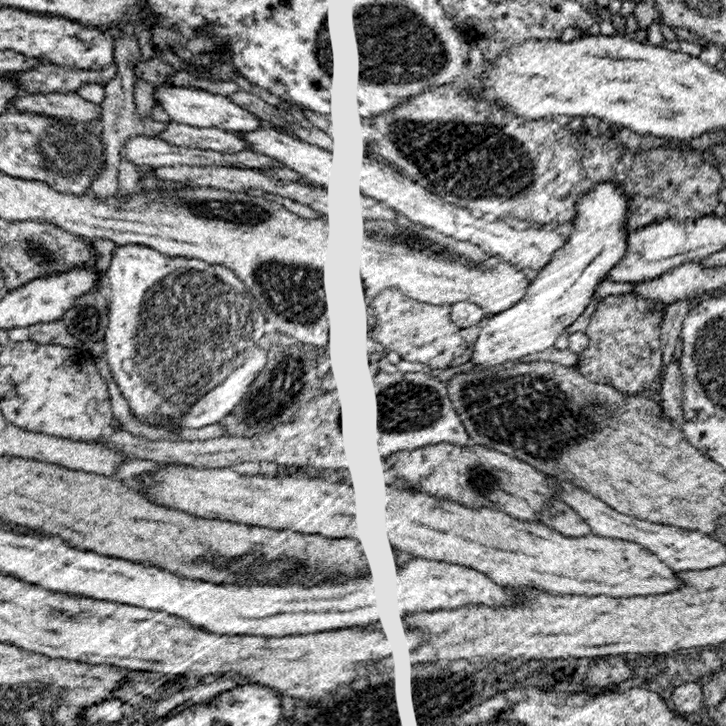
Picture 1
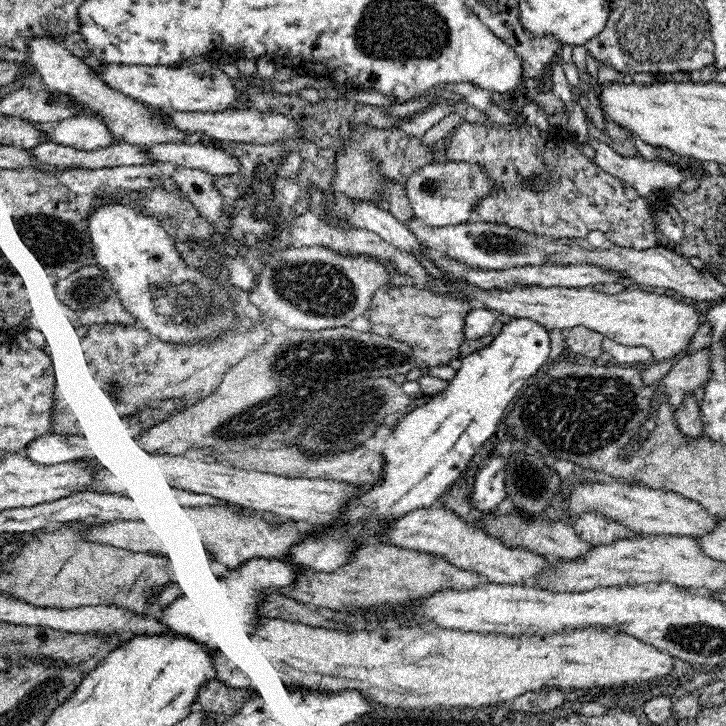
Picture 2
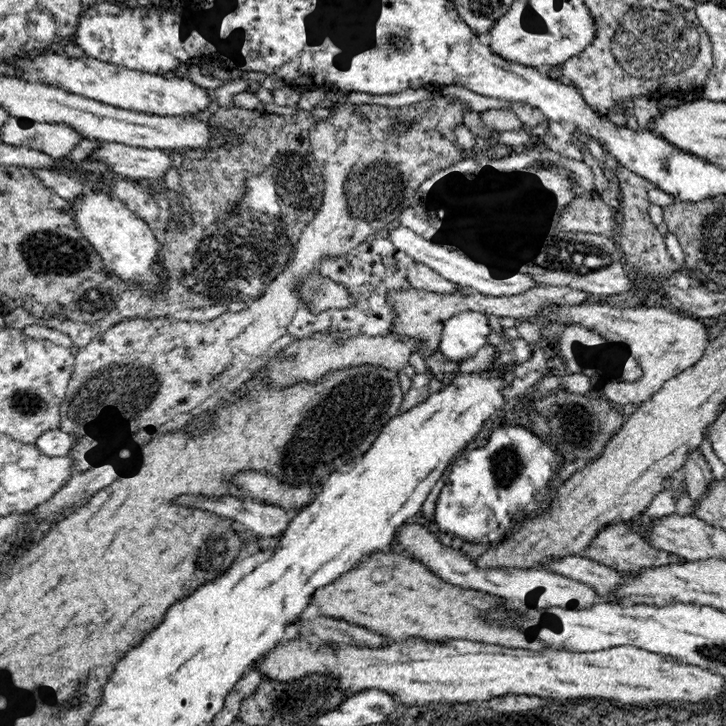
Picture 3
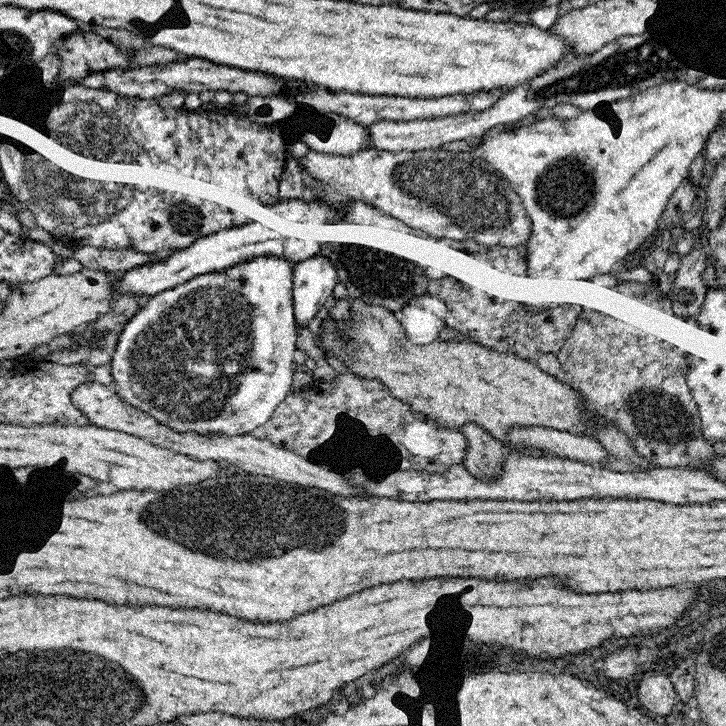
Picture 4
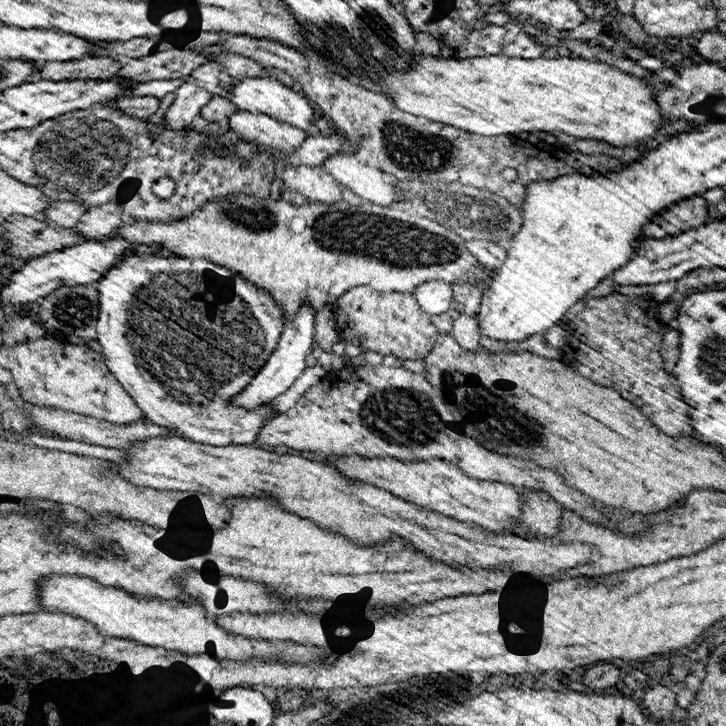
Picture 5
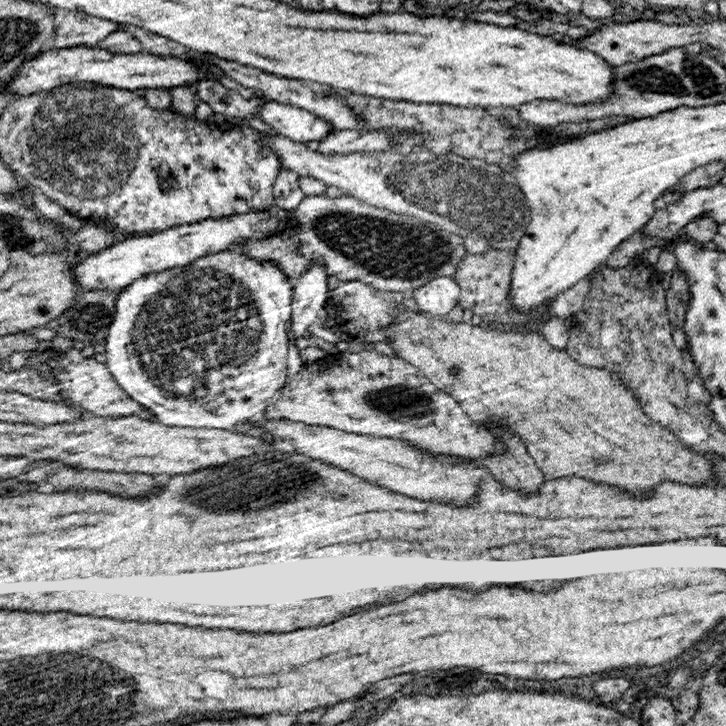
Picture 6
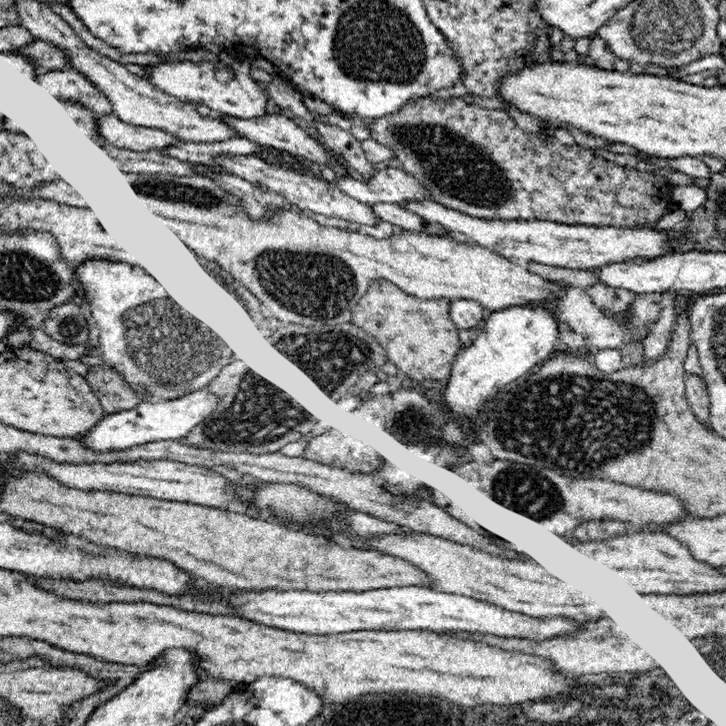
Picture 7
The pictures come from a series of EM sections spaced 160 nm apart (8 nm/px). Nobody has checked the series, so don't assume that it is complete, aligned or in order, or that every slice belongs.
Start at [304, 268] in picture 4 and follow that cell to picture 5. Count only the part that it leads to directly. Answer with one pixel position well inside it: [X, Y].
[288, 361]

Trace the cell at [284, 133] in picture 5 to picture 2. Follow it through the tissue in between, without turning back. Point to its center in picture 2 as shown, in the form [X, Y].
[129, 123]

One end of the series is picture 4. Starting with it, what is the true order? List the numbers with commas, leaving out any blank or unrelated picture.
4, 6, 5, 1, 7, 2, 3

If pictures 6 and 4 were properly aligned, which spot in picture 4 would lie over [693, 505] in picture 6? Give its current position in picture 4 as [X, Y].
[681, 525]

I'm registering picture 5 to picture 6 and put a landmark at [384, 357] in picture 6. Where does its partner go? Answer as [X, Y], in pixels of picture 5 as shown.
[380, 364]

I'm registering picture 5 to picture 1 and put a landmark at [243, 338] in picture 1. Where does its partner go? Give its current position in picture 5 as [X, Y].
[250, 342]

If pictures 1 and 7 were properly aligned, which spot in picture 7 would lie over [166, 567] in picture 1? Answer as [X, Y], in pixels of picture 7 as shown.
[182, 561]

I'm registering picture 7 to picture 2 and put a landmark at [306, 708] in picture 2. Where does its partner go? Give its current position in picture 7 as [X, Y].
[293, 707]

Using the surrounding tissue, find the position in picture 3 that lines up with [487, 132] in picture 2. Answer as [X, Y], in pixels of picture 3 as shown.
[478, 139]

